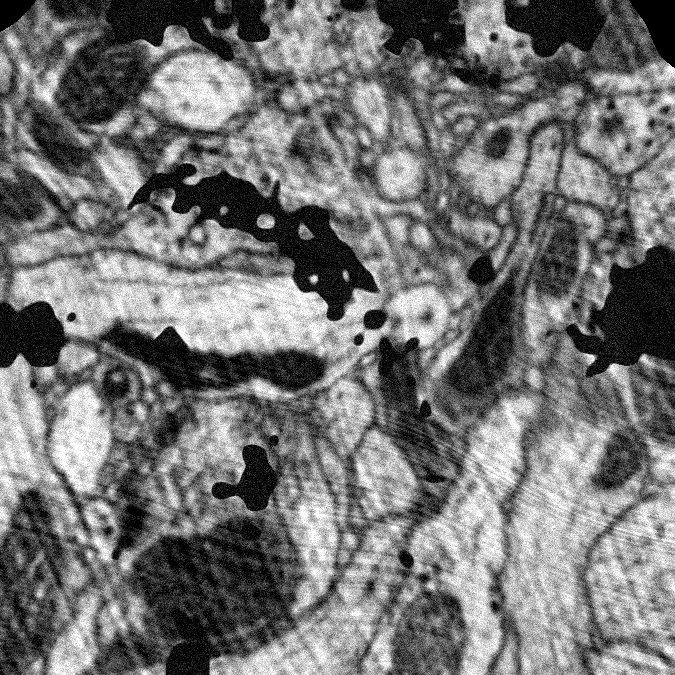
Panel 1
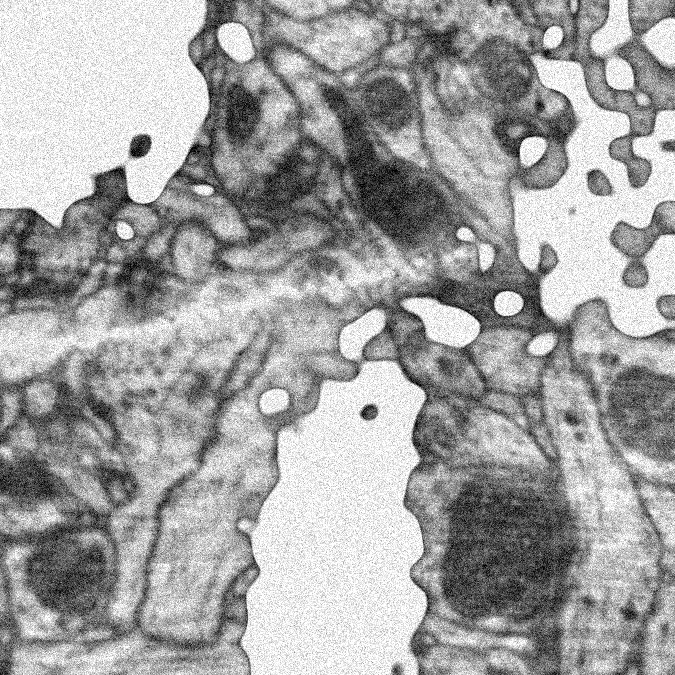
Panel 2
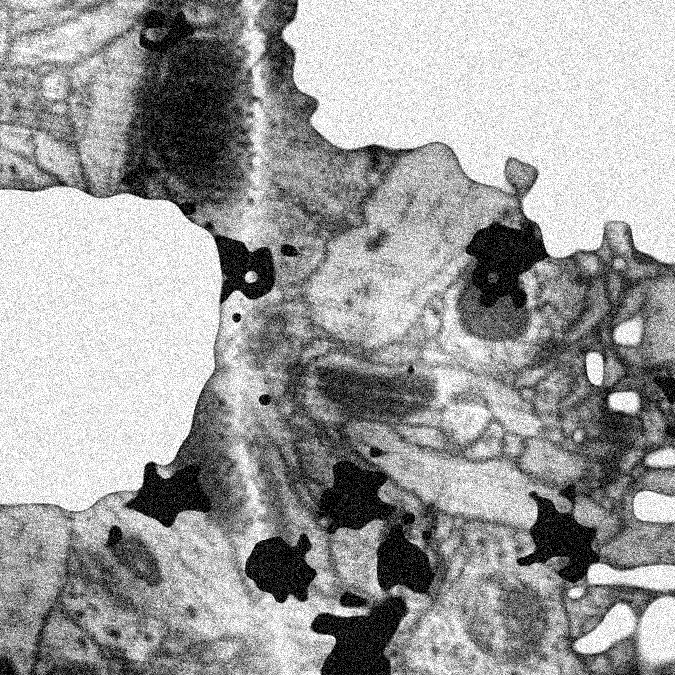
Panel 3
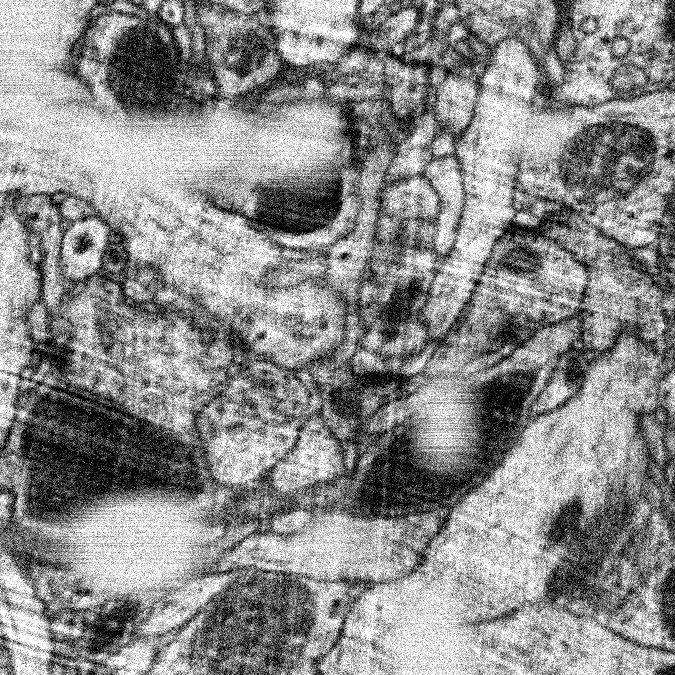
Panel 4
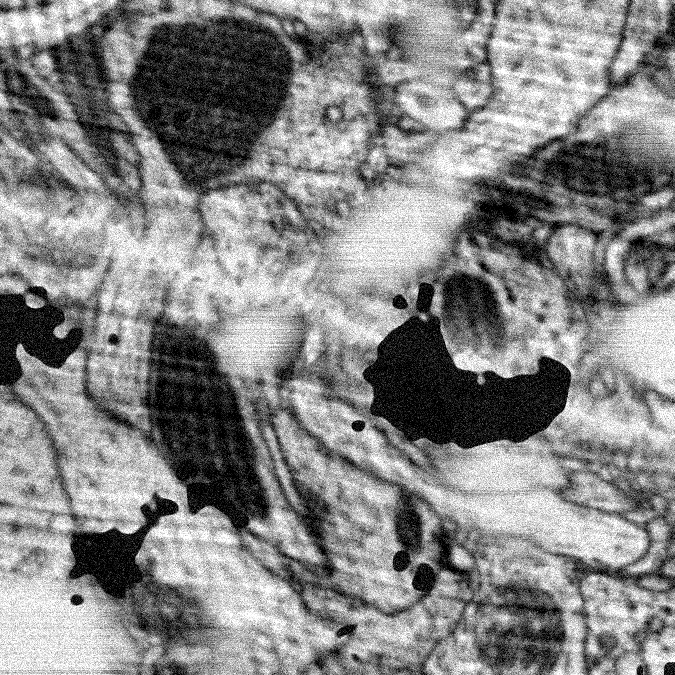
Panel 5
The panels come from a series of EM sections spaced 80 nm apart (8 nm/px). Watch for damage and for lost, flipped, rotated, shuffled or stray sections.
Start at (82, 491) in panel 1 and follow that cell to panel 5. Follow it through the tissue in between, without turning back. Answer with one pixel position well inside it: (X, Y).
(433, 106)

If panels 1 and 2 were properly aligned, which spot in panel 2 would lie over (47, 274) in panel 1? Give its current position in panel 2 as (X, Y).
(160, 583)

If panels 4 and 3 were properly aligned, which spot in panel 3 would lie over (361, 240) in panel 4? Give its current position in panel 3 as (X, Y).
(439, 355)

